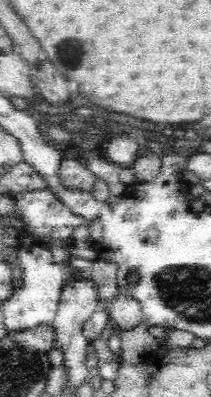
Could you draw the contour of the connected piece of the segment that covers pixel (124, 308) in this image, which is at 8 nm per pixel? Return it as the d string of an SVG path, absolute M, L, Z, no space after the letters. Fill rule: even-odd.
M119 289L106 310L119 330L133 329L142 321L140 302L125 289Z

